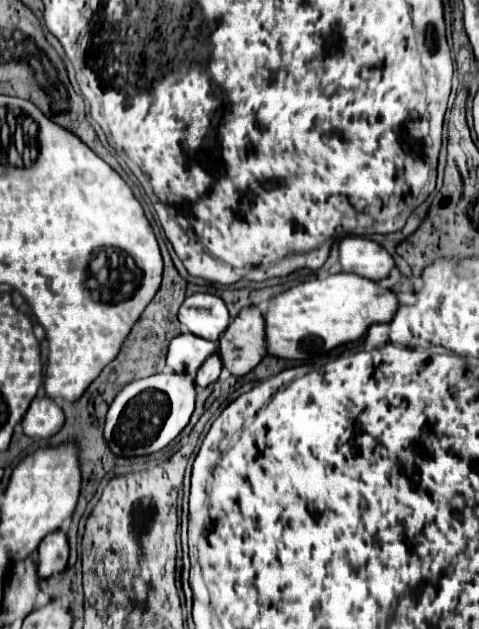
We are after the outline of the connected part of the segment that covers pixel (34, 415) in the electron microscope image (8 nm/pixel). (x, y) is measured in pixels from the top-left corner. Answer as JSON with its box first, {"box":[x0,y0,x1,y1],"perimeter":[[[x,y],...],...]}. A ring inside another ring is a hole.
{"box":[23,398,65,438],"perimeter":[[[35,398],[23,416],[23,434],[29,438],[51,438],[55,436],[65,422],[63,410],[51,398]]]}

